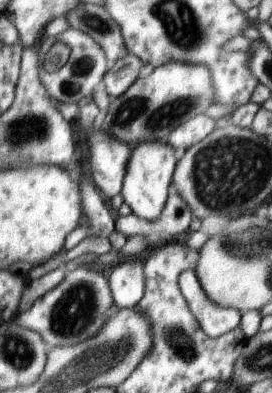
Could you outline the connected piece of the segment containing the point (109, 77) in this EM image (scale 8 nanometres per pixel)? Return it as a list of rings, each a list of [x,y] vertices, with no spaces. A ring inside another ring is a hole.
[[[128,53],[114,61],[101,79],[107,95],[117,98],[126,92],[139,79],[138,72],[142,65],[139,57]]]

